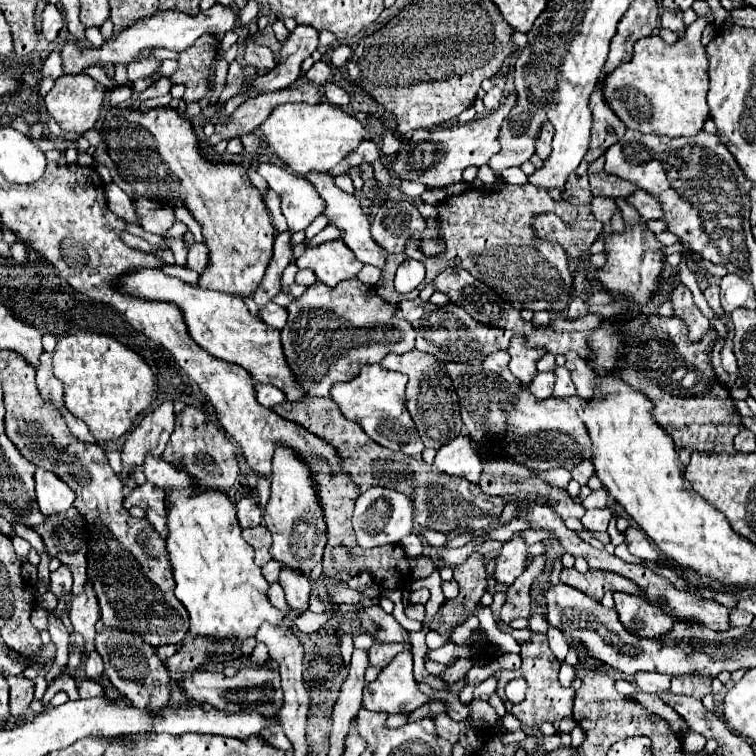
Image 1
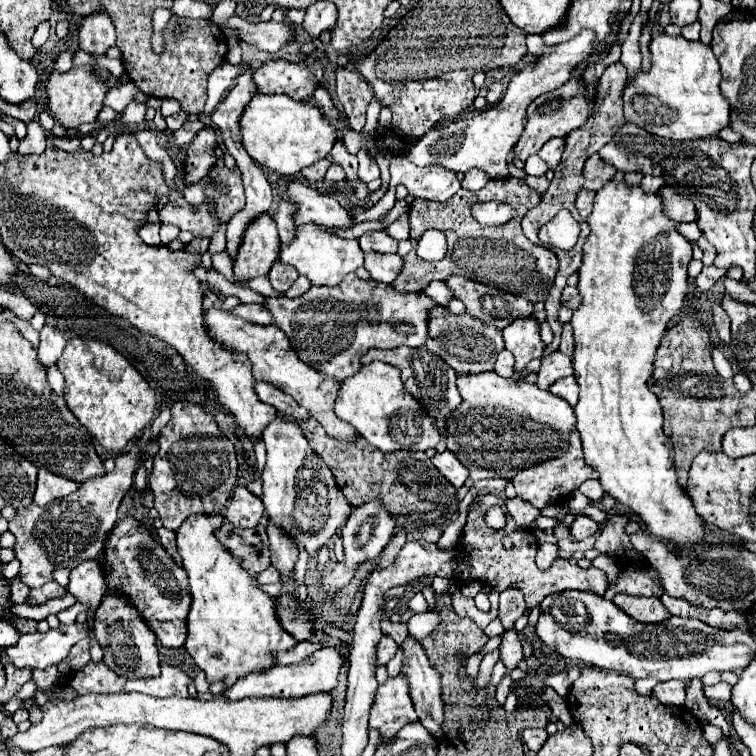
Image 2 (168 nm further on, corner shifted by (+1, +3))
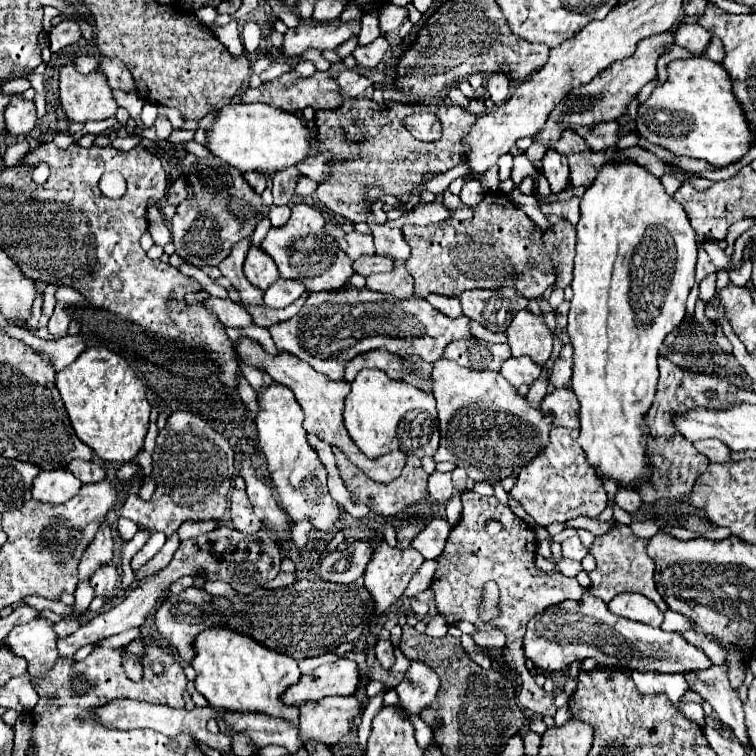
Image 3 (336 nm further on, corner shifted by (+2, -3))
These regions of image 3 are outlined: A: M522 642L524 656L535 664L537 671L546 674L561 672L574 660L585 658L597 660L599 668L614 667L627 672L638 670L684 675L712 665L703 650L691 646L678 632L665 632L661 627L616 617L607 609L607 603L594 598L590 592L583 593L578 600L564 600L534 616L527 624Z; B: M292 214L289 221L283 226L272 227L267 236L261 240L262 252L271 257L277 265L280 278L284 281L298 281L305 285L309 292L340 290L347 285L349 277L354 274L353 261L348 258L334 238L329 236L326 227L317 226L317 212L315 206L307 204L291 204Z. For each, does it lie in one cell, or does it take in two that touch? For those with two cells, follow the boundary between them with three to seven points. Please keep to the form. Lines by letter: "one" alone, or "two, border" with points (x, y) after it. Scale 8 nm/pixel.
A: one
B: one

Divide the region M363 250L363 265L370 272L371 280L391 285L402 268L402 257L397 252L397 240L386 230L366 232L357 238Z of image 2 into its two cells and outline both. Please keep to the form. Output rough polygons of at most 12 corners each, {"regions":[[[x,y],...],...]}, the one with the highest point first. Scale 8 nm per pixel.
{"regions":[[[384,229],[357,240],[363,253],[397,252],[397,240]],[[363,253],[371,280],[391,285],[402,268],[397,253]]]}

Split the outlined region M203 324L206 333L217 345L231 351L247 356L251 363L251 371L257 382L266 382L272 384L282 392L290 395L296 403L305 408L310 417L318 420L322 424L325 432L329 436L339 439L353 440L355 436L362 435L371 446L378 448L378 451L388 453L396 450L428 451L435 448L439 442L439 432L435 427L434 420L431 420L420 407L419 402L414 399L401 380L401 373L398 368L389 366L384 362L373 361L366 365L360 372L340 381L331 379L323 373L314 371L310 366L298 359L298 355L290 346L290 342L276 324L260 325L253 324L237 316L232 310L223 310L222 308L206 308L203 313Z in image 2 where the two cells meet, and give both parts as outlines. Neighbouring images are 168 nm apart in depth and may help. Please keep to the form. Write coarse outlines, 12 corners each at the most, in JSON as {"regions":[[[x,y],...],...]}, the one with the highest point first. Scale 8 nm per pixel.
{"regions":[[[206,308],[217,345],[247,356],[257,382],[305,408],[329,436],[353,440],[338,418],[340,381],[298,359],[276,324]],[[373,361],[341,382],[338,418],[388,453],[428,451],[439,432]]]}

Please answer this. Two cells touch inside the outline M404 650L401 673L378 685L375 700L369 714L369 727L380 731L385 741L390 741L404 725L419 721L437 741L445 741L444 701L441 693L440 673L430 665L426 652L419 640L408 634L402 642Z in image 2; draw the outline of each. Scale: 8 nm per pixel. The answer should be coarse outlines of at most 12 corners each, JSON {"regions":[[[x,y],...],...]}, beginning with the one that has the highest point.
{"regions":[[[411,634],[402,642],[418,721],[445,741],[440,673]],[[407,676],[378,685],[369,727],[390,741],[418,721]]]}

